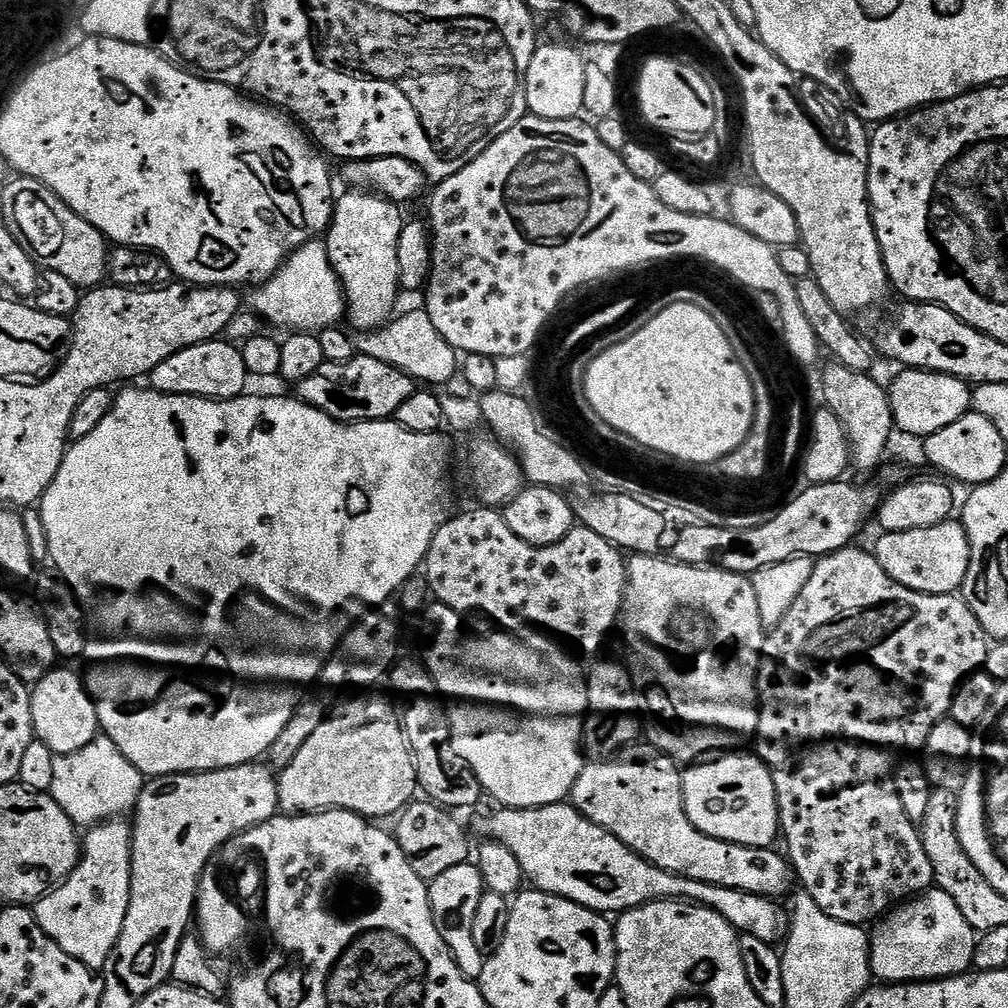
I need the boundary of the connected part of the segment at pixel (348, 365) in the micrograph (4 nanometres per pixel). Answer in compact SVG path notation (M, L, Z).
M359 354L341 364L325 362L321 368L314 370L314 374L310 374L310 378L298 385L299 399L305 404L345 422L395 417L398 406L402 406L413 391L414 380L407 373Z

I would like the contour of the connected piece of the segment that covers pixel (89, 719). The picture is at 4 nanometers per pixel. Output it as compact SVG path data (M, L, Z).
M53 670L31 689L32 722L35 739L40 740L57 756L74 754L101 735L96 704L88 695L85 681L72 672Z

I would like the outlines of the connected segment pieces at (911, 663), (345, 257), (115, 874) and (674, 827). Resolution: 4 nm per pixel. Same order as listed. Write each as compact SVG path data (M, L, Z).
M849 546L831 552L829 556L819 557L812 565L810 580L794 598L794 604L764 637L764 647L755 679L760 717L754 733L754 752L772 775L776 804L780 807L780 832L782 840L788 843L786 856L790 861L791 871L793 868L800 879L799 887L808 893L818 910L822 910L822 914L838 922L868 926L901 902L907 902L933 887L932 863L920 840L917 825L906 814L906 810L902 810L902 802L896 793L896 752L919 753L923 749L924 743L930 738L930 730L934 730L937 722L951 713L952 699L963 680L983 669L990 647L990 637L982 630L978 618L974 618L974 614L968 609L968 603L959 595L931 596L910 590L894 582L894 578L890 578L886 570L882 570L871 551L863 552L856 547Z
M348 190L345 191L346 194L344 197L337 199L335 201L333 210L332 210L332 222L328 226L326 233L326 243L328 246L328 257L332 263L332 268L336 272L336 277L340 280L340 287L344 289L344 303L346 305L346 320L347 323L352 323L356 327L355 331L357 333L363 332L372 332L376 329L381 329L389 321L393 319L394 313L396 311L396 295L402 292L401 282L400 282L400 270L399 270L399 260L398 260L398 246L399 238L403 232L406 220L405 217L400 217L401 210L395 203L389 199L385 199L381 195L373 194L368 190Z
M124 818L95 825L82 840L82 852L74 871L34 905L38 926L66 954L78 958L86 967L103 970L126 918L132 877L132 824Z
M663 754L651 755L625 755L623 758L589 763L581 770L578 782L574 782L572 787L572 807L592 824L597 824L611 836L618 837L632 852L636 852L649 864L658 866L663 872L673 872L685 876L687 880L697 880L703 884L717 884L723 888L753 892L755 896L779 897L779 892L784 888L785 857L781 853L780 857L772 848L742 848L727 844L724 840L711 840L698 831L684 813L684 795L680 793L681 769L676 769L679 767Z

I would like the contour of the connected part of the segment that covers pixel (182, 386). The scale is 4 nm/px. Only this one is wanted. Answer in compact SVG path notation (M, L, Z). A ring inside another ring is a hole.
M224 338L207 340L201 344L183 348L182 351L166 358L166 362L159 364L150 374L151 387L157 392L165 392L171 396L204 396L208 400L233 400L235 396L245 395L247 388L244 387L248 383L250 383L250 377L246 370L246 362L242 362L239 347Z

